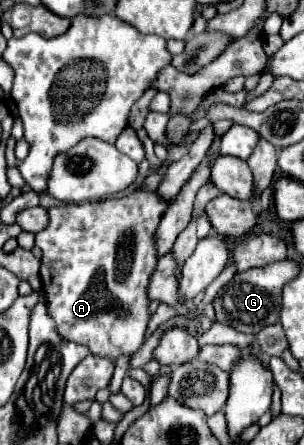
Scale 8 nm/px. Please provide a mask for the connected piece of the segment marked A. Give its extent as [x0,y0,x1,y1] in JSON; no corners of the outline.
[36,192,168,360]

